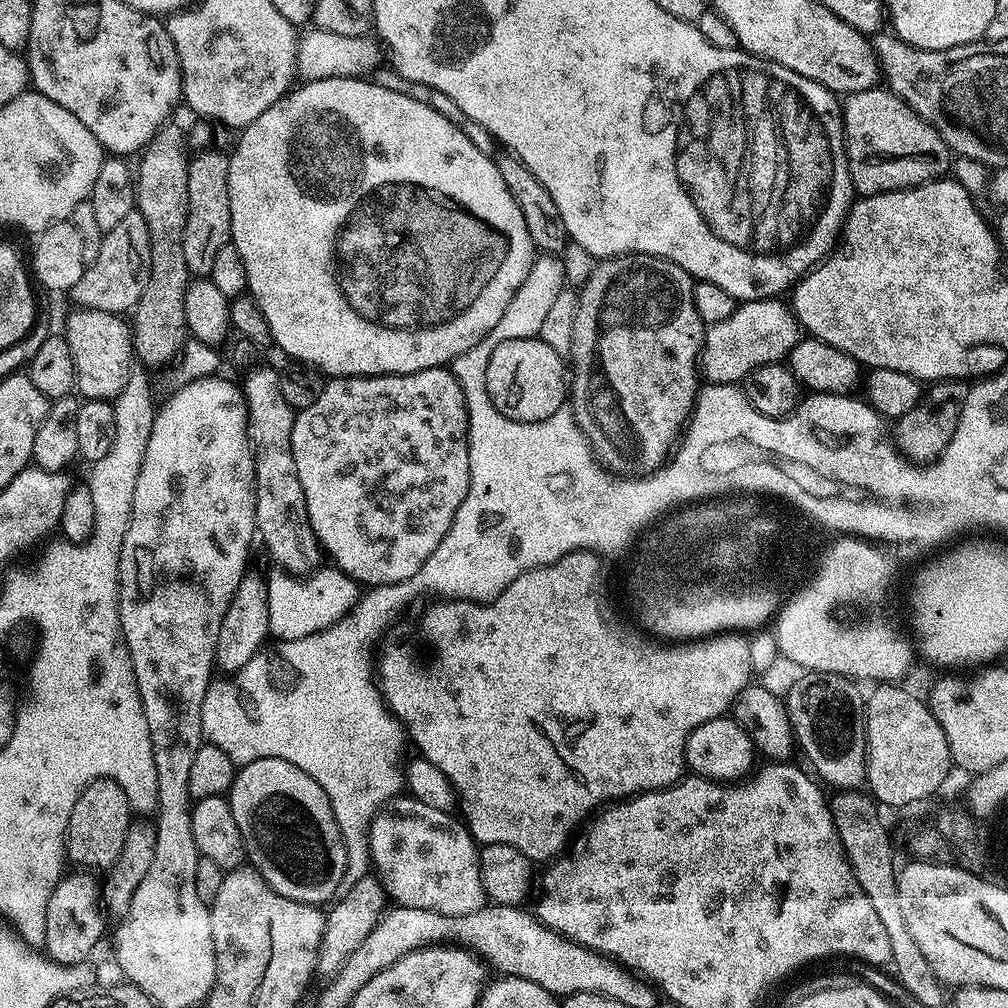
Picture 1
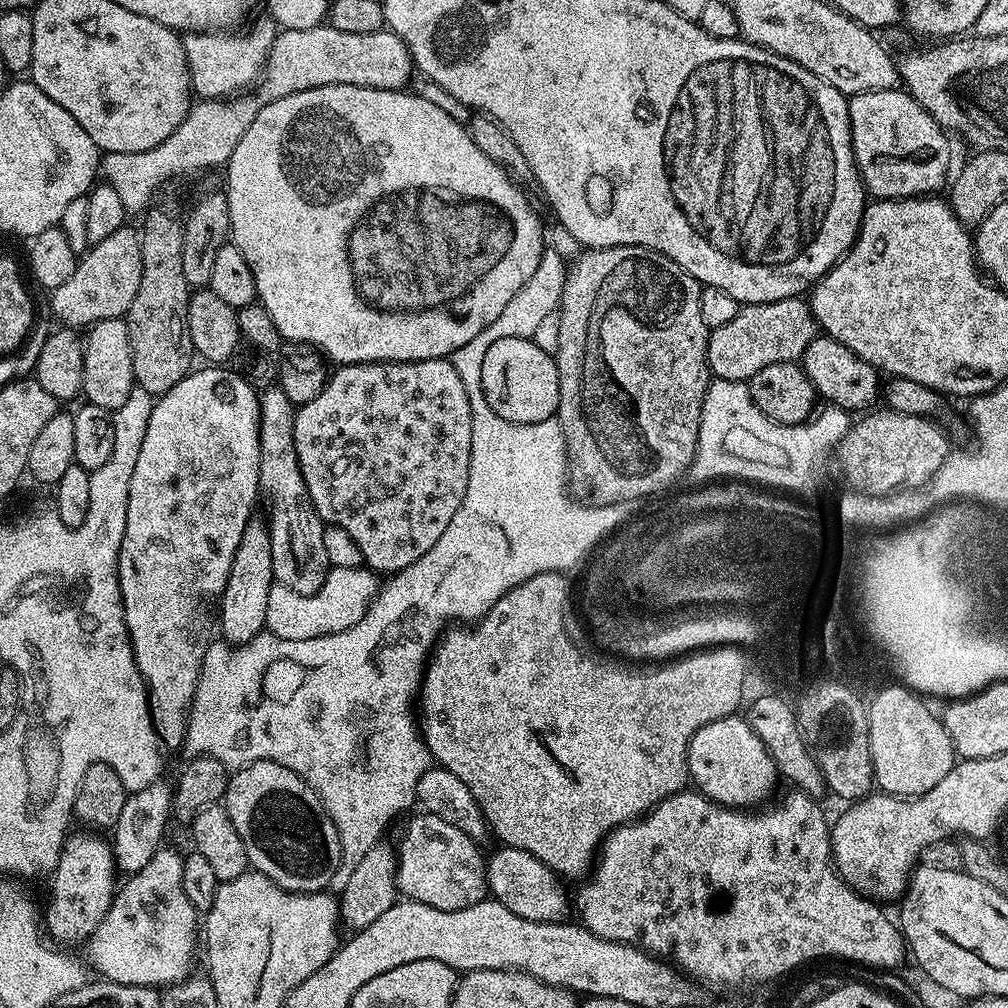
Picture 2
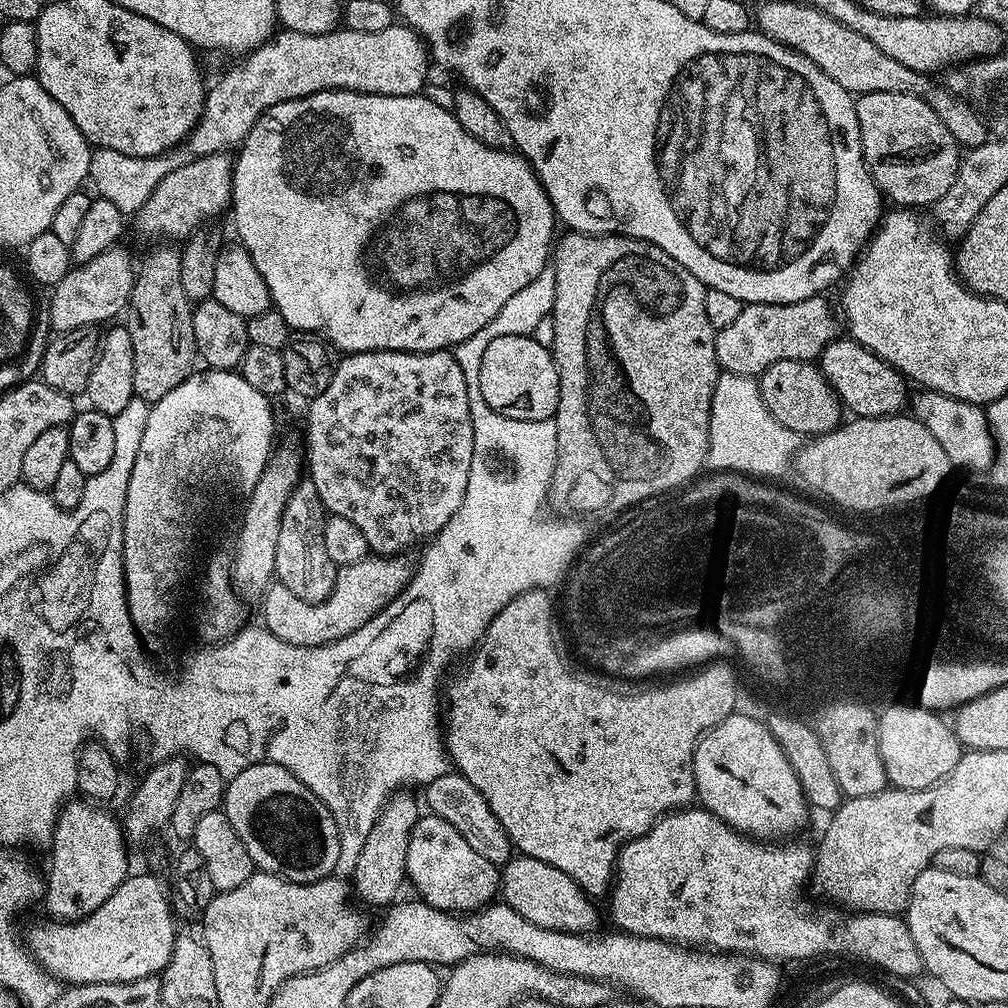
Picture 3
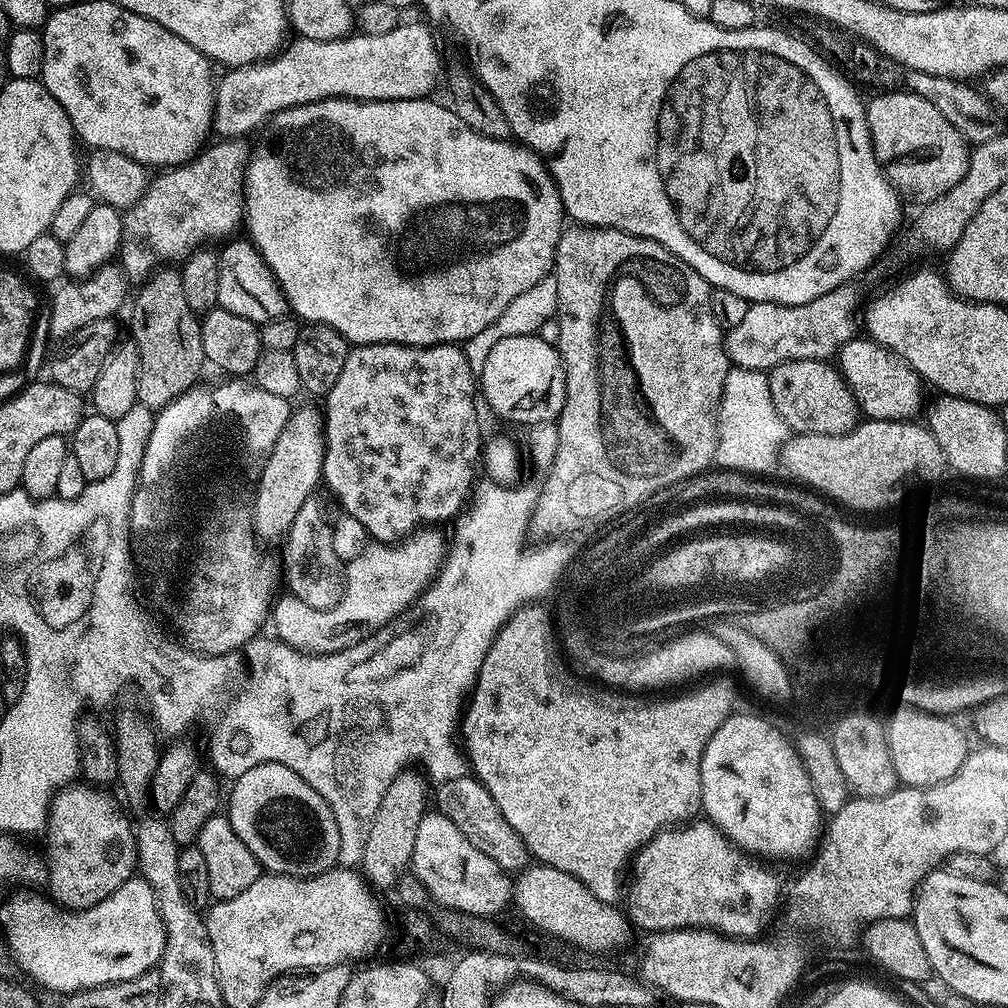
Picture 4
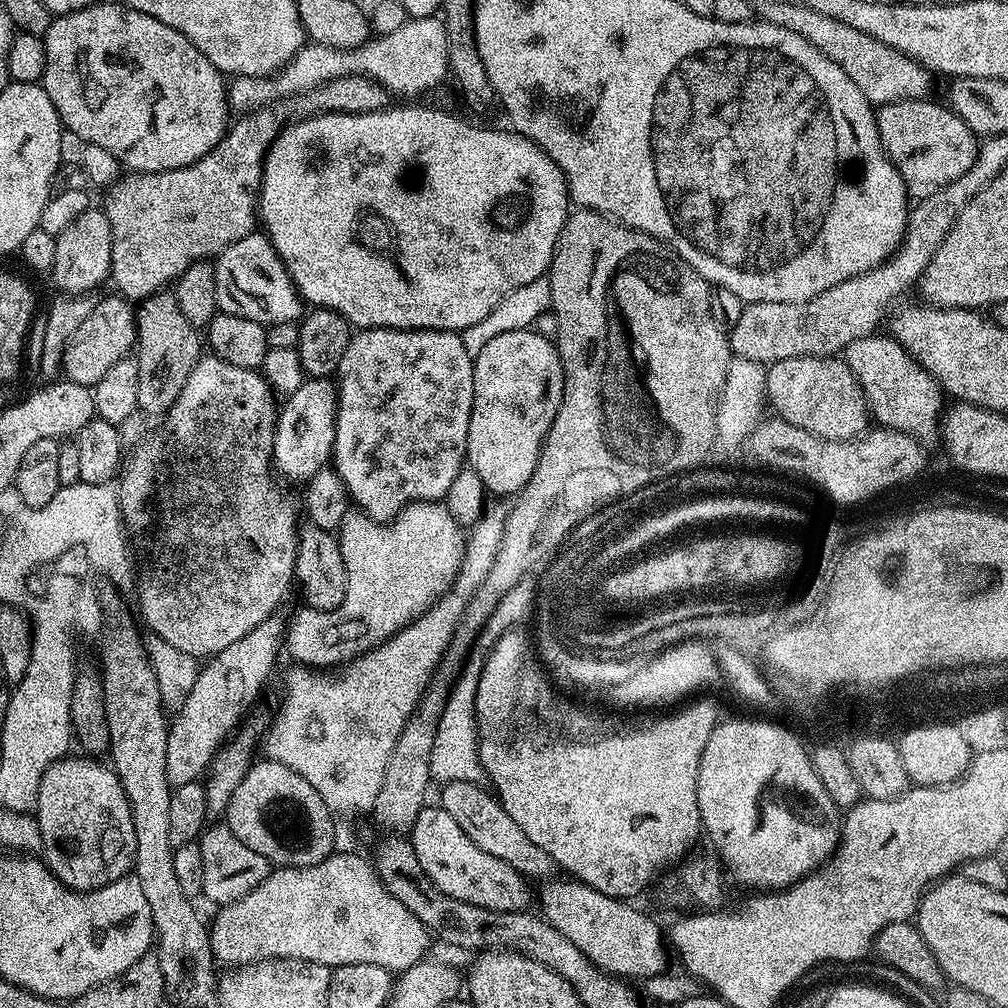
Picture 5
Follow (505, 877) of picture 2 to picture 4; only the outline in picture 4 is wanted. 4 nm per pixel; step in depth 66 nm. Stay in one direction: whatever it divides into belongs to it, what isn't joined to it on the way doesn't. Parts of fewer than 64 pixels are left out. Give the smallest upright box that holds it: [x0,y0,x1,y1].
[514,863,634,952]

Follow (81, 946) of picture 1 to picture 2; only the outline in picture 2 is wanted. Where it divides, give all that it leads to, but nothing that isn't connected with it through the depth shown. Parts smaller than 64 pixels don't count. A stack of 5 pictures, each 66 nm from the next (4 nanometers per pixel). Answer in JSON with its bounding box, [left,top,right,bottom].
[42,831,118,945]

